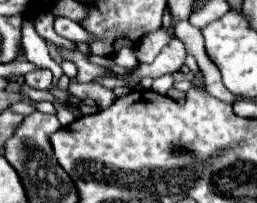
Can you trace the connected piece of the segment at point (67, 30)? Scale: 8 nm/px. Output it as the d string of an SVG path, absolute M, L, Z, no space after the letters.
M55 18L55 32L71 42L85 42L91 44L95 40L95 36L91 32L87 32L81 24L69 20L69 18Z

